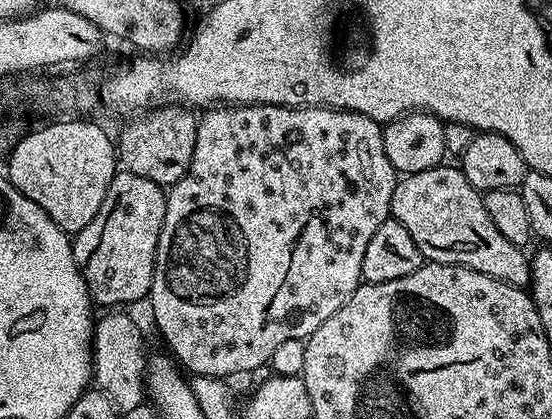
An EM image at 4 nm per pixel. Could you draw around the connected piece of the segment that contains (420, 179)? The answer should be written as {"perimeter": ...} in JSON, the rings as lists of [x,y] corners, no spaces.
{"perimeter":[[[439,165],[432,169],[424,169],[424,173],[412,173],[399,178],[394,184],[392,193],[392,205],[390,213],[393,219],[404,229],[412,241],[416,241],[416,249],[420,249],[423,260],[432,263],[455,263],[468,269],[476,269],[480,273],[488,273],[488,277],[496,277],[505,283],[511,283],[517,287],[526,289],[530,285],[530,259],[527,252],[521,247],[512,245],[508,237],[496,229],[492,217],[488,217],[488,209],[484,209],[482,195],[464,177],[464,173],[457,166],[446,167]]]}

